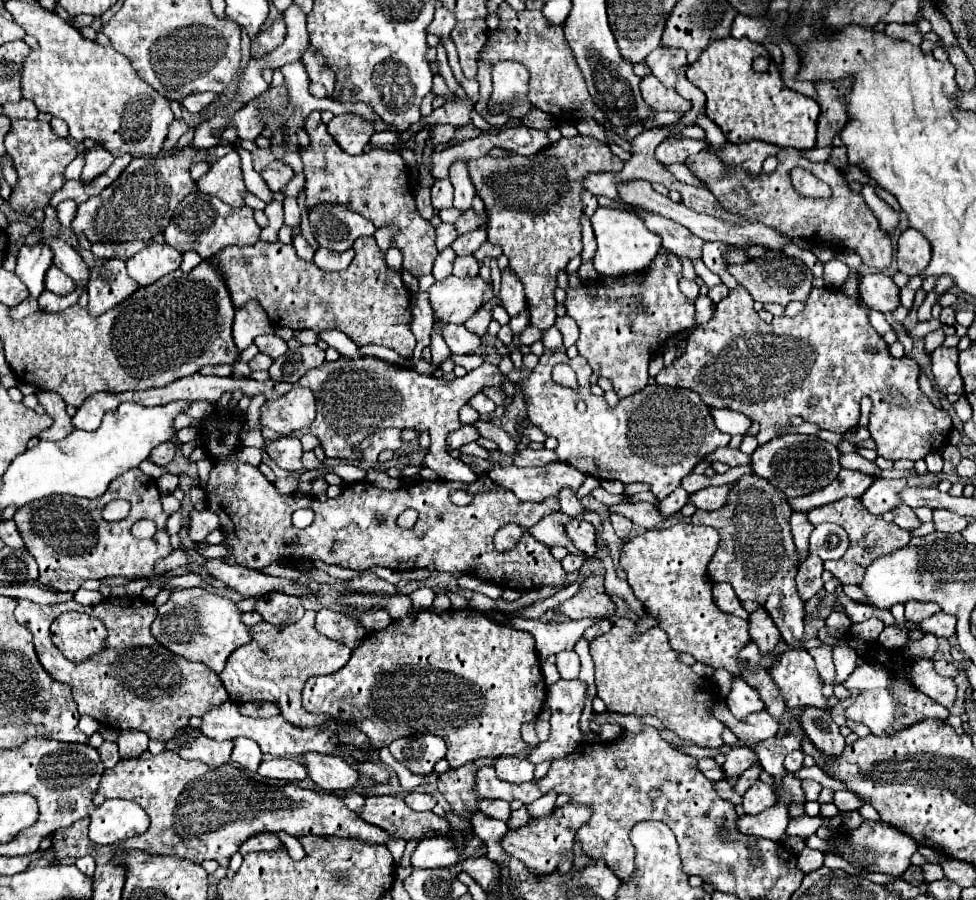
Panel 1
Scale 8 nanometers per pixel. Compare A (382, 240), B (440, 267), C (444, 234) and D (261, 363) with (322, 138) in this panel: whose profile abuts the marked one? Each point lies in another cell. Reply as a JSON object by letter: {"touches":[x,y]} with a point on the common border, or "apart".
{"A":{"touches":[394,235]},"B":{"touches":[434,261]},"C":{"touches":[434,241]},"D":"apart"}

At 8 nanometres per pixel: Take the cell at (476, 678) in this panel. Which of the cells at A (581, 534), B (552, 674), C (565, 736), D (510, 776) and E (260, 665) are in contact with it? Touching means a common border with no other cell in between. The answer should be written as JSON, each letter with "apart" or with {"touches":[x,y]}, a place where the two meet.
{"A":"apart","B":{"touches":[542,673]},"C":{"touches":[545,694]},"D":{"touches":[510,755]},"E":{"touches":[320,675]}}

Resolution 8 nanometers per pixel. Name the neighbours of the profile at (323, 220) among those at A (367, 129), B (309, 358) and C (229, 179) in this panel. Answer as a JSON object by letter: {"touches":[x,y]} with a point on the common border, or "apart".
{"A":"apart","B":"apart","C":"apart"}

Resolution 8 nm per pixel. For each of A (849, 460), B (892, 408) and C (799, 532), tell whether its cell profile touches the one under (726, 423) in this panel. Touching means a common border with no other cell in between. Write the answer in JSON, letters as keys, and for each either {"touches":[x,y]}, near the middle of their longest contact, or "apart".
{"A":"apart","B":{"touches":[733,411]},"C":"apart"}

